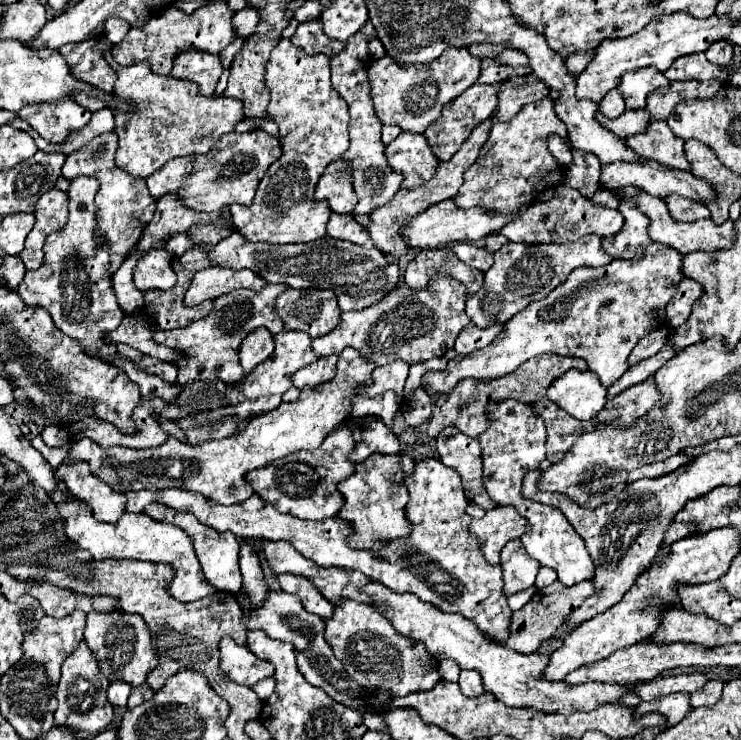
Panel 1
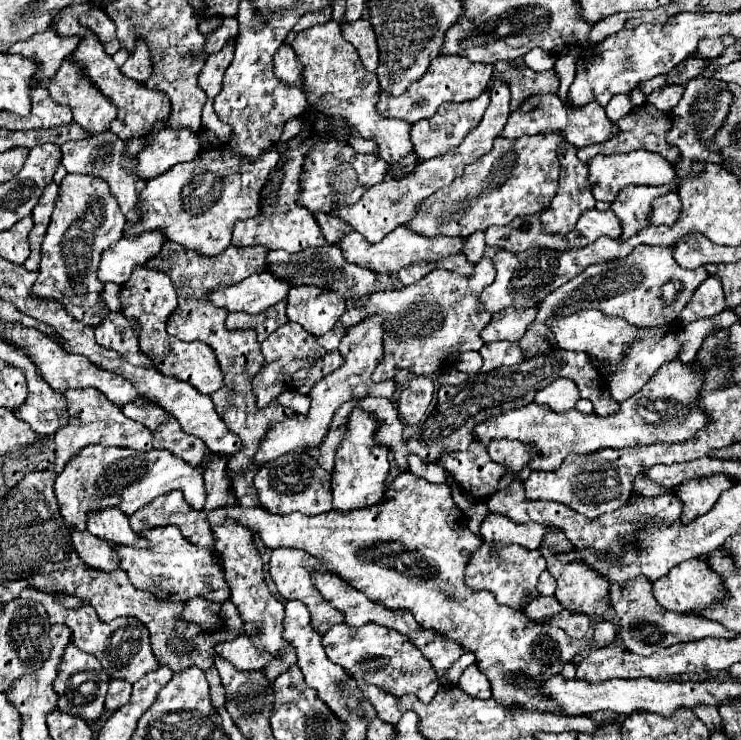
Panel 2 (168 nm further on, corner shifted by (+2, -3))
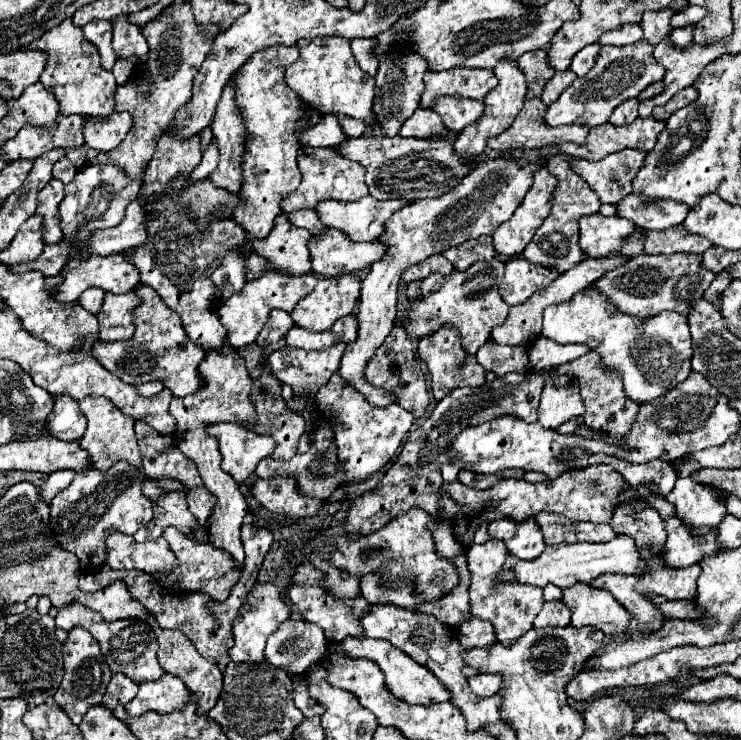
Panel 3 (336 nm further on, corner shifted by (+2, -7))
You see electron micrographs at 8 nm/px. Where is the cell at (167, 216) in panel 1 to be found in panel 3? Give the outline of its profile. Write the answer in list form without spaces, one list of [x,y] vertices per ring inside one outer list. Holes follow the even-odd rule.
[[[109,254],[105,258],[91,256],[91,258],[79,260],[79,262],[77,260],[71,260],[71,262],[67,262],[67,266],[63,268],[61,274],[63,274],[63,280],[61,280],[61,284],[57,284],[57,288],[51,294],[51,298],[57,300],[57,302],[63,302],[63,304],[65,302],[75,302],[81,296],[81,292],[85,288],[91,288],[91,286],[103,288],[107,292],[125,294],[125,292],[133,290],[137,286],[137,282],[139,282],[139,270],[133,268],[133,264],[127,262],[123,254]]]

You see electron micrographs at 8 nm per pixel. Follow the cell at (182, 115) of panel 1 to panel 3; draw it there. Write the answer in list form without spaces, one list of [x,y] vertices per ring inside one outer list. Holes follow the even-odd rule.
[[[63,20],[57,28],[45,32],[41,40],[33,40],[25,50],[41,50],[47,54],[45,70],[39,82],[45,90],[53,92],[59,102],[59,114],[81,114],[81,116],[105,116],[113,112],[115,106],[115,88],[117,82],[109,70],[101,68],[99,52],[89,40],[85,40],[83,30],[73,24],[73,20]]]

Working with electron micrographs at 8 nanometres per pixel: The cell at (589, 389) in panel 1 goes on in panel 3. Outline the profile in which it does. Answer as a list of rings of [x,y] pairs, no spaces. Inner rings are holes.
[[[549,376],[543,384],[539,404],[539,424],[545,428],[557,428],[563,422],[583,416],[585,406],[579,394],[579,382],[575,376]]]

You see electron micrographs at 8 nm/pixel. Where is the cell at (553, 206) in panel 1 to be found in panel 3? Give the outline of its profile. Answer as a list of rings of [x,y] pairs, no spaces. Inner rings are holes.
[[[583,216],[579,220],[579,246],[587,256],[603,258],[613,252],[619,252],[623,248],[625,238],[629,238],[635,228],[637,226],[633,222],[619,216]]]

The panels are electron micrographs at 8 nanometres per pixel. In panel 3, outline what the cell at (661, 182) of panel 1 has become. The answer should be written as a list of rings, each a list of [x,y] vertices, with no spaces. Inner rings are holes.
[[[621,150],[597,162],[569,158],[569,166],[599,194],[603,204],[617,204],[631,192],[631,182],[641,170],[645,156],[641,150]]]

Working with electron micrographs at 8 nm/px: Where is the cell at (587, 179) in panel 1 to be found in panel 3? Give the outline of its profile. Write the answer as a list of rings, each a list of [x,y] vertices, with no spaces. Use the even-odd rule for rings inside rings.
[[[565,154],[553,156],[547,162],[547,168],[549,168],[549,172],[553,172],[559,178],[559,188],[555,190],[551,214],[539,226],[533,240],[527,244],[523,258],[527,258],[531,264],[541,264],[545,268],[557,268],[557,272],[567,272],[569,268],[573,268],[575,264],[579,264],[583,260],[583,252],[577,244],[577,240],[579,240],[577,222],[581,216],[599,212],[601,202],[597,200],[597,194],[589,188],[589,184],[585,184],[585,180],[581,180],[581,176],[573,174],[573,170],[569,168],[569,156],[565,156]]]

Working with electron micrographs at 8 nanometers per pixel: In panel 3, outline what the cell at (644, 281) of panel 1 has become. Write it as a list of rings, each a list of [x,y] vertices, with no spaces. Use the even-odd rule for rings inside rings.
[[[675,252],[669,256],[649,256],[641,254],[631,258],[617,270],[607,272],[593,286],[605,294],[615,308],[629,316],[653,316],[663,310],[671,310],[677,314],[689,312],[689,306],[703,296],[703,292],[713,282],[715,274],[701,266],[701,256]]]

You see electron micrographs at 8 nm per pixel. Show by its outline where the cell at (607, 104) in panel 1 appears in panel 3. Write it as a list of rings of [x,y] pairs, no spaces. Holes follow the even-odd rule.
[[[637,98],[627,100],[625,104],[619,104],[619,106],[613,110],[609,122],[615,124],[615,126],[621,126],[621,124],[629,124],[629,122],[633,122],[633,120],[637,118],[637,106],[639,106],[639,100],[637,100]]]

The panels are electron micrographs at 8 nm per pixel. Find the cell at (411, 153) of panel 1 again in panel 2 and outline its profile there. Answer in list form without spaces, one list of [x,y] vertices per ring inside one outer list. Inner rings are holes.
[[[329,20],[327,24],[313,26],[309,30],[303,30],[295,36],[291,42],[291,48],[295,50],[299,62],[305,66],[303,70],[303,82],[305,82],[305,94],[309,104],[313,104],[319,112],[327,116],[341,116],[347,120],[351,128],[355,128],[363,138],[373,138],[379,144],[379,156],[389,164],[395,166],[405,156],[415,154],[413,142],[411,142],[411,124],[403,120],[389,120],[375,110],[377,102],[377,88],[379,80],[375,72],[369,72],[357,54],[357,50],[343,40],[341,28],[335,20]]]

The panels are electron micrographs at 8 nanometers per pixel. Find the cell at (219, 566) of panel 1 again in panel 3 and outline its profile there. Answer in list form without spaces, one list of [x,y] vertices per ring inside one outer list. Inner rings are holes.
[[[153,481],[145,483],[143,493],[147,498],[153,500],[153,518],[149,524],[143,524],[137,534],[133,536],[137,542],[149,542],[157,540],[165,528],[175,526],[183,530],[187,536],[197,536],[197,540],[207,540],[207,530],[201,528],[193,514],[187,508],[185,494],[177,492],[165,492],[161,490]]]

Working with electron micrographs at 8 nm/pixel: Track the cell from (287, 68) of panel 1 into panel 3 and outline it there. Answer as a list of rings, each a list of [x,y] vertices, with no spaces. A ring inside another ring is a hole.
[[[281,212],[271,234],[265,240],[255,240],[253,248],[267,260],[267,270],[305,276],[311,272],[307,248],[309,240],[311,232],[289,224],[287,214]]]

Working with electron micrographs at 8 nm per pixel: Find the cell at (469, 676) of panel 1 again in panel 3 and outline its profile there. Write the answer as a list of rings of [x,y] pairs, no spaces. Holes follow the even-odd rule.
[[[477,674],[469,678],[469,686],[477,696],[493,696],[501,690],[501,674]]]

